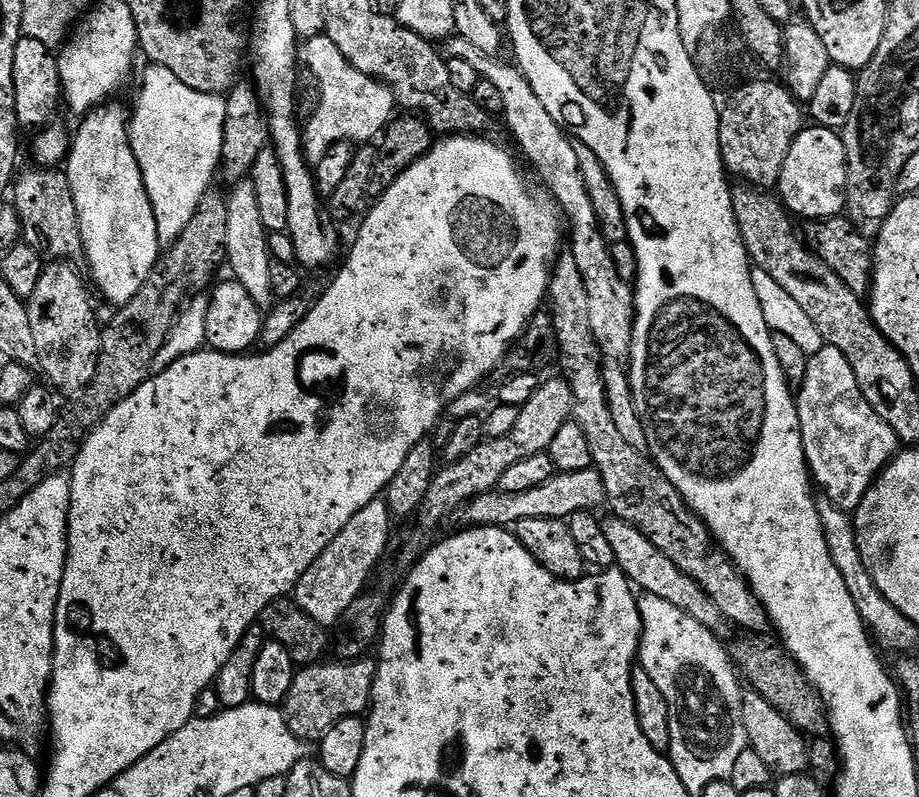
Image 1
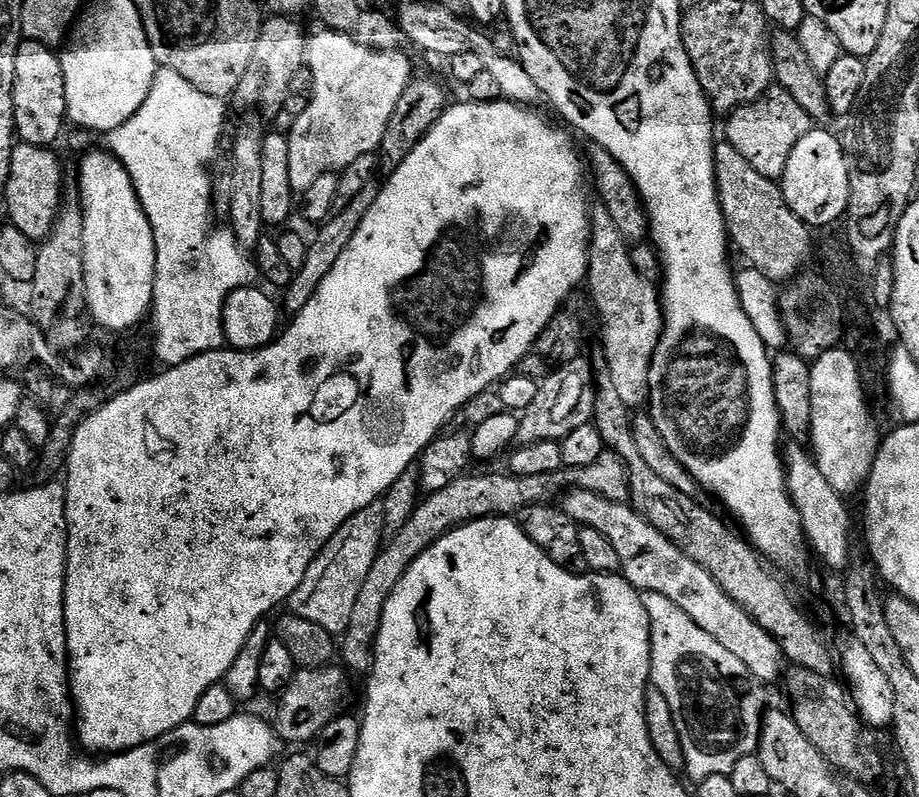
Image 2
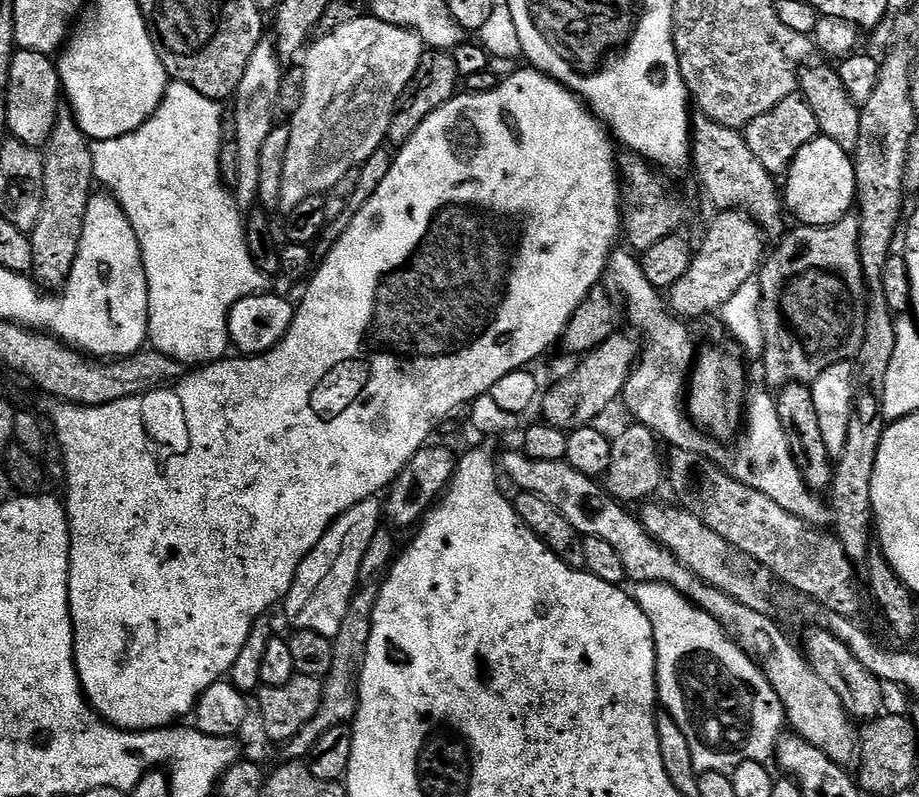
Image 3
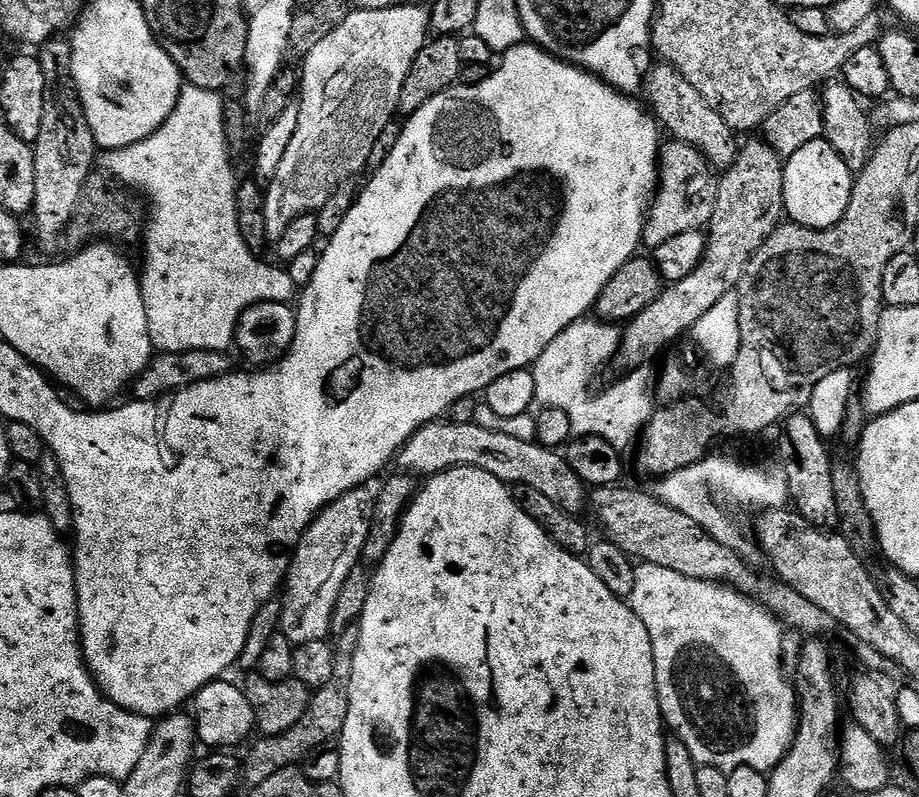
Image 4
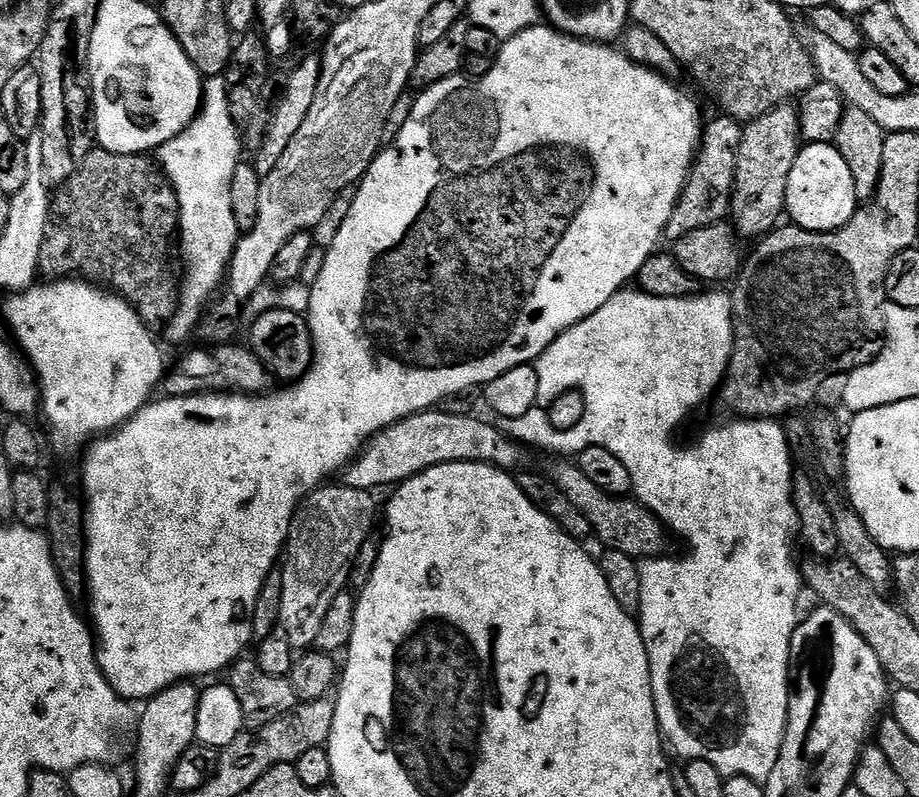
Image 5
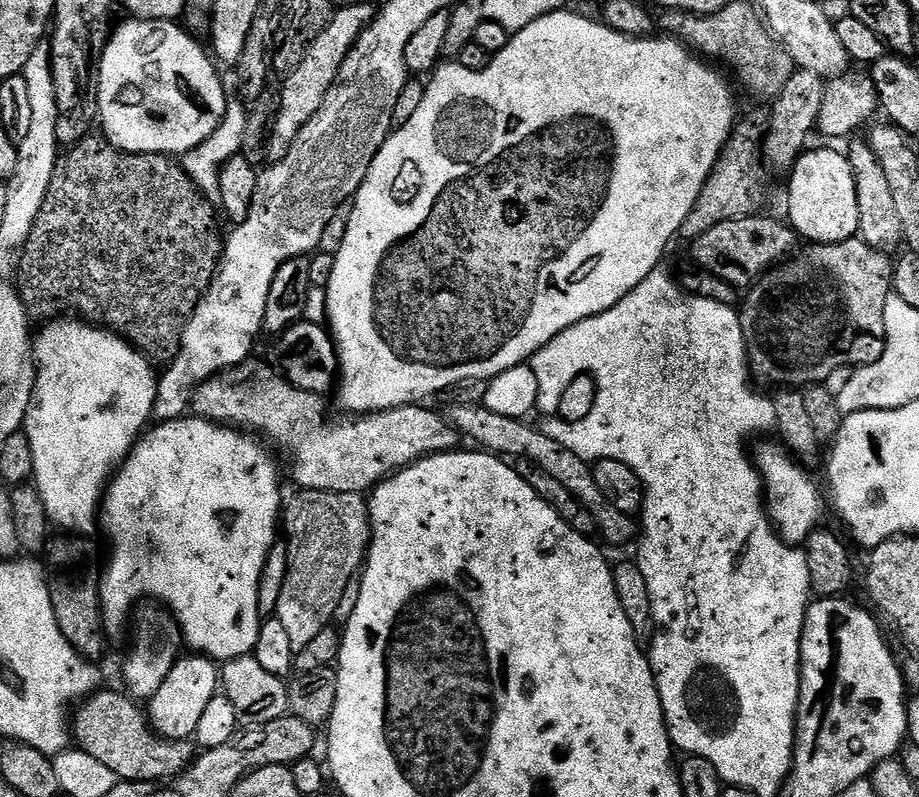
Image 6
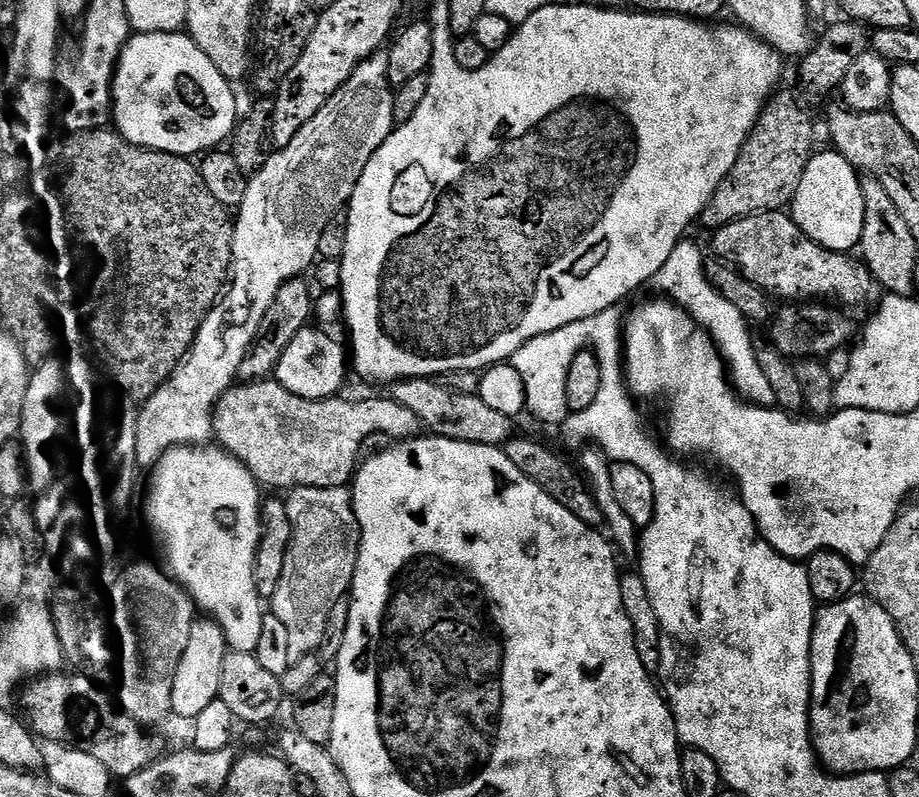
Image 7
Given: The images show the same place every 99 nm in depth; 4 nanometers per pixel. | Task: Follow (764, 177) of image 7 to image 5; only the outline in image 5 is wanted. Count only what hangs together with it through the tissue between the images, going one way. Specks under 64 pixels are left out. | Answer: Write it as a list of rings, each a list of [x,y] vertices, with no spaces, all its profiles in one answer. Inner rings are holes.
[[[717,115],[717,120],[707,121],[703,129],[696,159],[692,161],[692,169],[688,171],[688,181],[684,184],[682,194],[674,206],[674,214],[670,214],[670,222],[664,231],[669,241],[675,242],[686,238],[686,234],[694,234],[702,226],[719,224],[729,215],[732,206],[732,186],[736,182],[736,148],[740,144],[741,125],[731,116]]]

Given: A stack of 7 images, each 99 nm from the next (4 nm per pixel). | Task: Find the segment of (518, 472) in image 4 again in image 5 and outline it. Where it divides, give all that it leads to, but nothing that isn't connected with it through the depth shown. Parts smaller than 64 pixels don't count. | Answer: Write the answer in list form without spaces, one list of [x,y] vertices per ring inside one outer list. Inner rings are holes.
[[[439,410],[415,412],[372,437],[356,459],[343,469],[343,483],[350,488],[372,492],[387,484],[399,486],[419,472],[443,464],[491,464],[501,470],[519,469],[521,445],[496,429],[495,423],[487,424],[478,417],[476,414],[446,414]]]

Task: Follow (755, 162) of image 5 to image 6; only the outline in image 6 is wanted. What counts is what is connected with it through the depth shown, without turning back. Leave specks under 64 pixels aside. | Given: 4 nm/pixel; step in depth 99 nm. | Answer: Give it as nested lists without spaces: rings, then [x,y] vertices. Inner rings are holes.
[[[801,68],[793,72],[790,82],[782,86],[782,90],[771,101],[772,113],[766,116],[766,131],[762,145],[762,160],[776,172],[787,173],[796,164],[796,159],[805,151],[804,143],[808,135],[816,128],[818,110],[822,110],[822,94],[824,93],[825,77],[810,74],[810,70]]]

